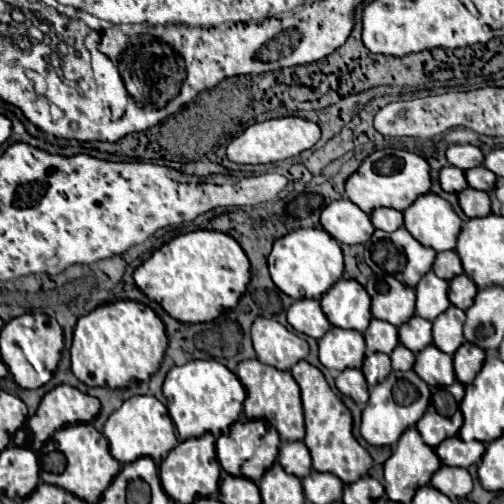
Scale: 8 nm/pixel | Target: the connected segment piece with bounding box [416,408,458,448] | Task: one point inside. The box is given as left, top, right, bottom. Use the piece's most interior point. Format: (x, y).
(434, 428)

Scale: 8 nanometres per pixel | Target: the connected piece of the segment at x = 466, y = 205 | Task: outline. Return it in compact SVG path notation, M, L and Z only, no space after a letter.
M466 188L458 194L460 208L468 218L478 218L478 216L488 216L490 214L490 198L486 192Z

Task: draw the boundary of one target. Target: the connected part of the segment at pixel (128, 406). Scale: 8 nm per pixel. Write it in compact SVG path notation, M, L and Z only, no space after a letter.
M132 396L126 400L104 424L104 436L110 444L110 454L122 462L134 462L140 456L150 456L154 462L160 462L172 446L176 446L178 438L174 434L174 422L168 414L168 408L154 396Z

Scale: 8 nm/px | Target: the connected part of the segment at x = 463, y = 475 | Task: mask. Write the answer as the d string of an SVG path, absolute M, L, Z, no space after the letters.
M440 466L440 470L436 470L436 474L432 476L432 486L448 498L458 500L472 492L472 478L466 468Z

